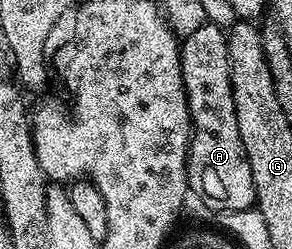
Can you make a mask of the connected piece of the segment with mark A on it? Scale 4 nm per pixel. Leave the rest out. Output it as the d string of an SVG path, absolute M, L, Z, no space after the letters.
M212 22L201 23L196 33L181 40L180 65L182 80L186 90L186 100L190 110L190 151L186 155L186 177L191 192L198 194L198 199L214 211L249 211L256 203L256 185L252 179L252 165L244 153L244 141L240 141L240 128L236 125L236 109L232 97L232 77L228 61L227 32Z

